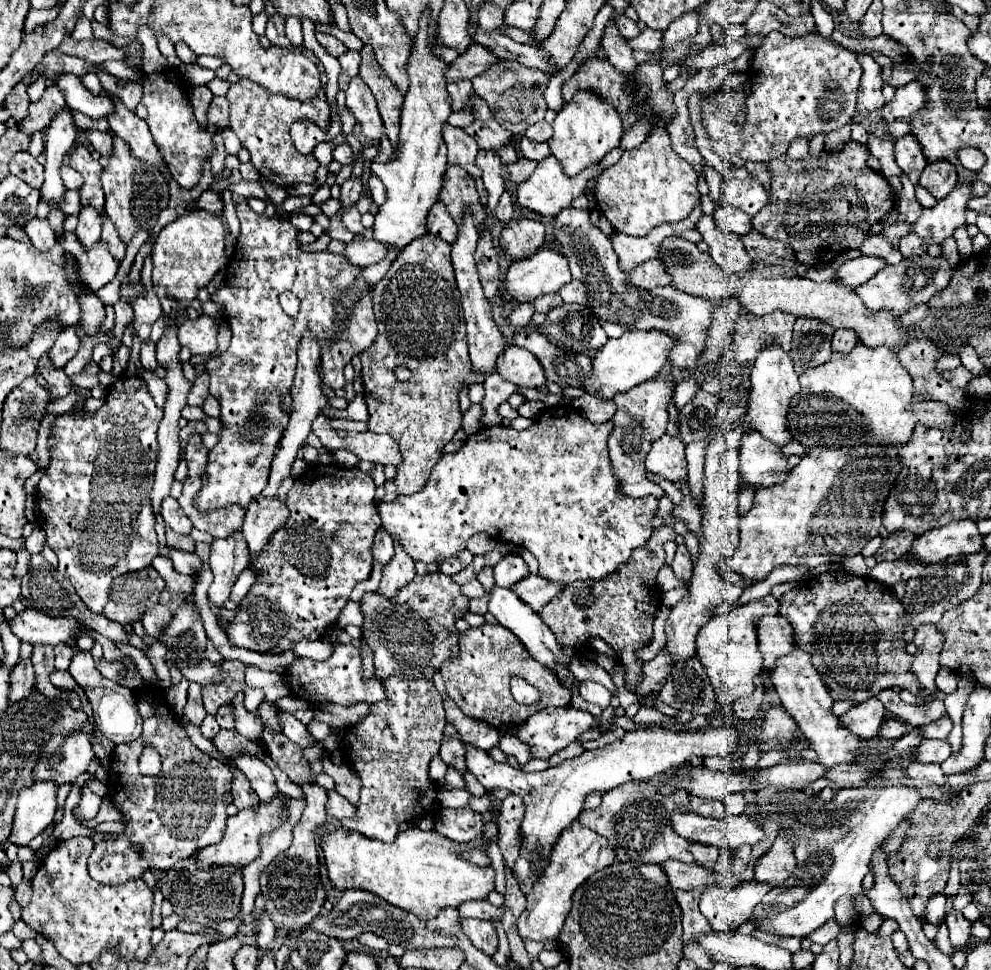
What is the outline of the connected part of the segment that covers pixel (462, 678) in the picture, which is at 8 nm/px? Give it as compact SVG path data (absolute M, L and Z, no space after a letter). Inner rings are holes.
M484 623L478 629L468 629L466 633L462 633L462 647L460 647L458 663L448 663L448 667L442 667L442 677L444 677L444 683L446 683L446 689L448 689L448 697L462 709L464 715L468 715L472 719L486 721L494 727L500 727L500 723L502 725L512 725L512 723L522 725L530 715L534 715L534 713L538 713L546 707L568 707L570 695L572 695L558 681L554 671L550 671L548 667L538 663L530 653L526 653L526 647L516 639L516 635L512 631L506 631L506 627L502 627L502 625L488 625L488 623ZM514 675L524 677L528 683L538 687L542 691L542 699L534 705L518 705L514 701L514 697L510 695L510 689L508 689L508 681Z

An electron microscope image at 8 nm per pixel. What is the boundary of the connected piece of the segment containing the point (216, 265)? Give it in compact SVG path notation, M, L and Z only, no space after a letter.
M202 209L186 211L160 231L152 251L152 281L164 315L170 317L174 311L188 309L198 291L206 287L220 269L226 267L228 257L224 253L224 233L224 221L218 215Z

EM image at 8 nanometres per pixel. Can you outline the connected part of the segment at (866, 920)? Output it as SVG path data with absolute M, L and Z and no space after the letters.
M872 913L872 915L868 915L868 917L860 917L860 927L862 929L866 929L868 933L874 933L880 925L882 925L882 921L884 921L884 917L882 915L878 915L878 913Z

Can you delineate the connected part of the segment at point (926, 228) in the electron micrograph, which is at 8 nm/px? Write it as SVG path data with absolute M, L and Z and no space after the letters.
M972 181L958 183L944 199L936 203L936 207L924 209L916 223L893 224L885 227L881 233L891 243L909 232L916 233L926 243L940 243L942 239L950 237L954 229L966 223L966 205L972 197L972 187Z

